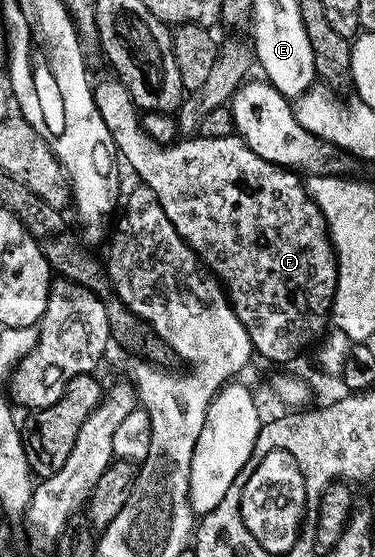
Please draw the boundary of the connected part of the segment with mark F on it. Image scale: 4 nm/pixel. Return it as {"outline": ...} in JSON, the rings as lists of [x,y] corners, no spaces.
{"outline":[[[117,77],[110,78],[96,82],[93,90],[95,104],[113,137],[116,152],[127,158],[139,178],[136,180],[153,189],[161,209],[165,209],[165,217],[173,221],[173,229],[177,229],[199,262],[223,284],[231,307],[249,333],[254,354],[271,363],[287,363],[297,358],[328,330],[337,283],[335,249],[327,233],[327,222],[315,200],[307,194],[300,176],[257,157],[236,134],[217,137],[207,133],[204,139],[183,137],[170,146],[158,144],[142,127],[140,108],[131,100],[127,86]]]}

